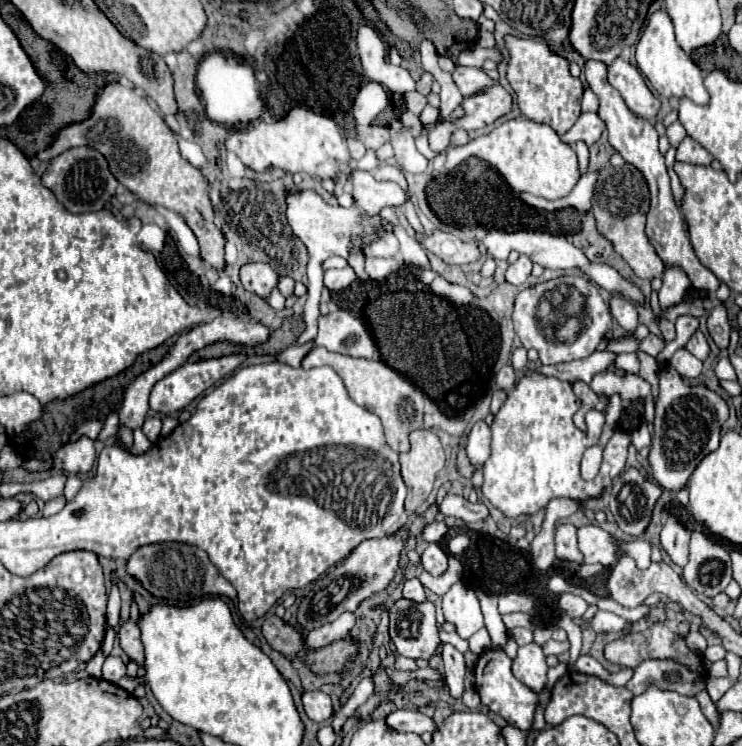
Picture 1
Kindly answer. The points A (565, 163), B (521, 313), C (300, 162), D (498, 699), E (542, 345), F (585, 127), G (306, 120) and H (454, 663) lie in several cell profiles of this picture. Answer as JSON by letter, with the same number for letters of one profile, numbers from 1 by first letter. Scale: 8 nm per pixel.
{"A":1,"B":2,"C":3,"D":4,"E":2,"F":5,"G":3,"H":6}

